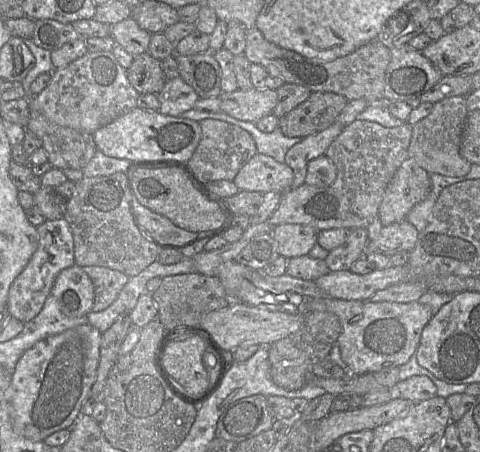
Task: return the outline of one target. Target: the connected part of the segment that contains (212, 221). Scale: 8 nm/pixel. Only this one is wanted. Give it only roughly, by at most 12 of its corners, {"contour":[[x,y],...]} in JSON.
{"contour":[[140,167],[141,205],[185,230],[212,231],[228,213],[188,170]]}

